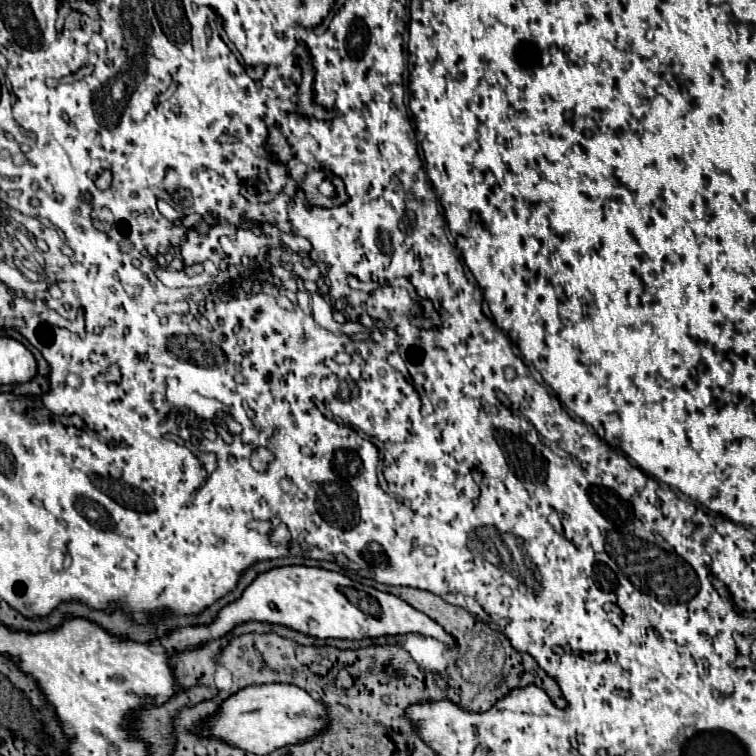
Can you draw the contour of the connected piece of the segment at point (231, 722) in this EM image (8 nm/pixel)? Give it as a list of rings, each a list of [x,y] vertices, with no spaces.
[[[262,684],[246,686],[226,698],[216,714],[198,720],[196,734],[254,754],[270,754],[276,748],[312,738],[318,730],[324,730],[326,724],[328,716],[324,706],[312,700],[308,692],[292,684]]]

